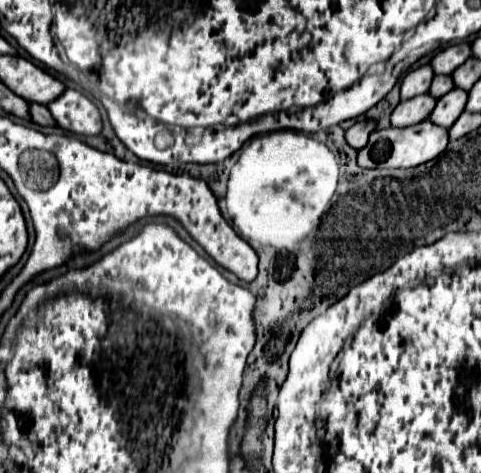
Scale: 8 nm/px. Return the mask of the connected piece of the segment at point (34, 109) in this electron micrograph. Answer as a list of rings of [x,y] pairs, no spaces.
[[[31,104],[31,120],[39,126],[57,126],[57,122],[51,116],[49,108],[41,106],[41,104]]]

